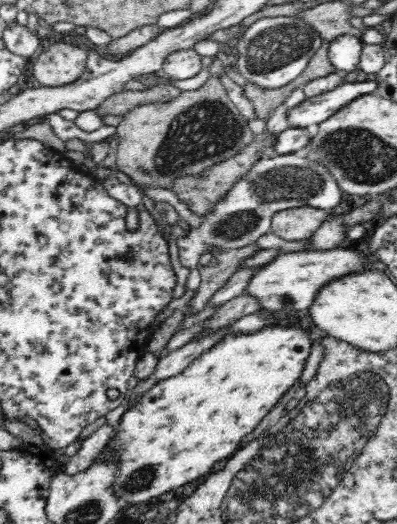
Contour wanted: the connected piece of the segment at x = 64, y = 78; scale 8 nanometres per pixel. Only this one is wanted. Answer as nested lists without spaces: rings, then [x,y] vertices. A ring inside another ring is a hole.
[[[61,38],[37,57],[33,75],[43,87],[64,86],[83,75],[87,58],[87,51]]]

